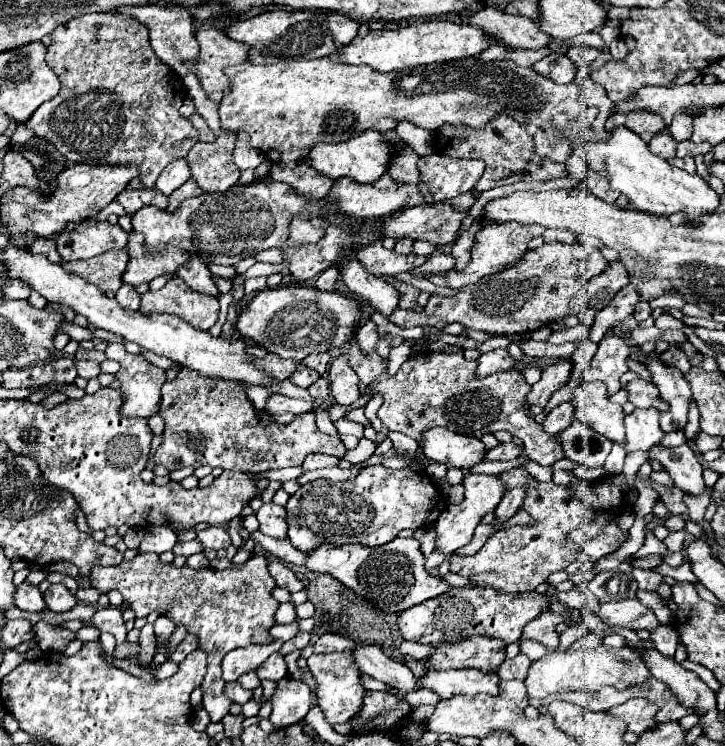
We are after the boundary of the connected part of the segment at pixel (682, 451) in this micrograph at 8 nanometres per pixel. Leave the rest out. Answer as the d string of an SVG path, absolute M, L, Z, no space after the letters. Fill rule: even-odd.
M654 445L650 449L650 459L660 461L662 467L670 473L674 485L684 493L692 497L700 497L702 493L706 493L700 459L688 445L680 445L676 449L664 449L660 445Z

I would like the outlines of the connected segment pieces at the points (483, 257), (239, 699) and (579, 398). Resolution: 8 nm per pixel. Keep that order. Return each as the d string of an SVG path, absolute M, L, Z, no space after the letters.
M512 221L512 223L486 223L476 233L476 243L474 243L474 249L472 249L472 261L468 263L468 267L464 271L460 271L460 273L450 271L448 275L430 275L428 279L434 285L442 285L442 287L462 289L466 285L472 285L472 283L476 283L478 279L482 279L486 275L500 273L502 269L518 263L524 257L524 253L528 251L528 241L542 235L542 233L544 233L542 225L520 225L518 221Z
M230 681L230 683L226 683L224 693L226 693L226 697L228 697L230 701L240 703L240 705L244 705L244 703L246 703L246 701L252 697L252 691L244 689L244 687L242 687L238 681Z
M580 383L570 401L576 405L574 409L578 421L586 423L590 429L596 429L610 441L624 445L626 435L622 431L622 409L606 399L604 383Z

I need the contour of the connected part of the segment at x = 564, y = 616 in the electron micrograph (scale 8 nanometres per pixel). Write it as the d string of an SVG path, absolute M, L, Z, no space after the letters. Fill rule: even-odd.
M548 611L548 613L540 615L538 619L534 619L532 623L528 623L522 637L536 639L548 651L554 651L558 647L558 631L556 631L556 625L562 623L562 621L570 621L570 611L566 611L566 613L554 613L554 611L550 613Z

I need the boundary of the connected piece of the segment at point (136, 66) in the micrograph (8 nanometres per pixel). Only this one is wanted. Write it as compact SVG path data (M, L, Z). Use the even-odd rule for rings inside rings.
M90 13L90 15L82 15L82 17L76 17L64 25L60 25L54 33L52 33L52 43L48 47L48 53L46 53L46 63L50 65L50 69L56 73L56 77L60 79L62 83L62 89L60 93L46 101L44 105L40 105L40 109L36 109L36 113L32 113L32 117L24 123L30 131L34 131L34 135L50 141L66 159L74 161L74 163L86 163L86 165L136 165L138 167L138 179L142 183L142 187L154 187L158 175L162 173L164 165L176 161L176 159L182 159L186 157L186 153L192 149L192 145L198 141L198 131L192 127L192 123L182 117L178 113L178 107L182 105L182 101L186 99L186 87L180 79L180 75L166 63L162 63L156 53L152 51L150 47L150 41L148 41L148 29L138 23L134 17L128 17L128 15L104 15L104 13Z

